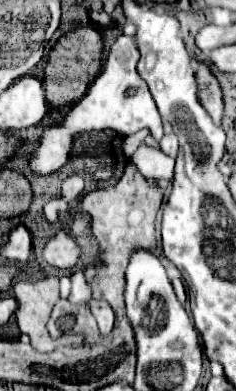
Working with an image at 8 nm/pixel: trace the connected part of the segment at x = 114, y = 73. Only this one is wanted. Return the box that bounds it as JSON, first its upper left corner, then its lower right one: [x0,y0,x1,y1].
[29,35,164,175]

